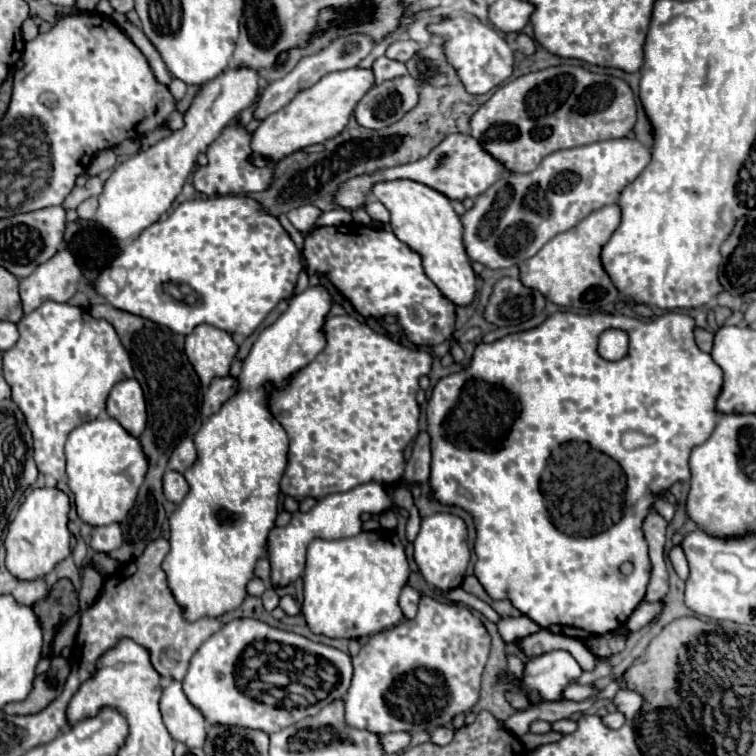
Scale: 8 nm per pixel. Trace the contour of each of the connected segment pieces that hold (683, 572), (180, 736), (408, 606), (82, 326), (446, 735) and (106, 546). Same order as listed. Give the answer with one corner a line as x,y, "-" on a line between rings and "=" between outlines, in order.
674,546
674,548
672,548
672,552
670,552
670,560
672,560
672,566
674,566
676,574
678,574
682,580
686,580
690,572
688,572
686,556
684,556
684,552
682,552
680,546
=
170,680
164,686
160,710
168,732
176,742
190,744
190,748
202,746
206,740
206,720
198,708
190,704
182,692
182,682
=
406,586
400,594
400,608
404,612
404,618
414,618
416,610
418,610
418,602
420,602
420,592
=
44,302
30,316
20,320
20,342
4,354
4,378
12,388
12,400
22,410
26,424
34,440
34,462
38,470
54,480
64,480
64,444
68,434
86,420
94,420
104,414
106,398
110,388
124,378
132,378
132,362
128,352
122,348
114,326
108,320
98,320
88,314
86,308
=
436,728
436,730
432,732
432,742
434,742
434,744
440,744
440,746
450,744
452,738
454,738
454,730
450,730
450,728
=
108,524
108,526
96,526
92,532
90,546
96,552
112,552
122,544
122,528
120,524

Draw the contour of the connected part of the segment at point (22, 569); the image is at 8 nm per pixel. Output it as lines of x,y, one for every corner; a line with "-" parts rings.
34,488
6,534
6,566
20,580
34,580
46,576
58,562
70,556
70,530
68,530
70,498
60,488

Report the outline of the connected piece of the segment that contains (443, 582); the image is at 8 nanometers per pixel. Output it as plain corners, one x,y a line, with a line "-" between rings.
436,512
424,518
420,532
414,540
414,562
418,564
422,576
430,586
438,590
450,590
460,586
470,562
466,522
460,516
454,516
448,512

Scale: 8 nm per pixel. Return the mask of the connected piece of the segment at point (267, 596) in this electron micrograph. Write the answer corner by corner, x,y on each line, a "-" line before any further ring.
273,588
267,589
262,596
264,608
271,613
279,606
279,596

